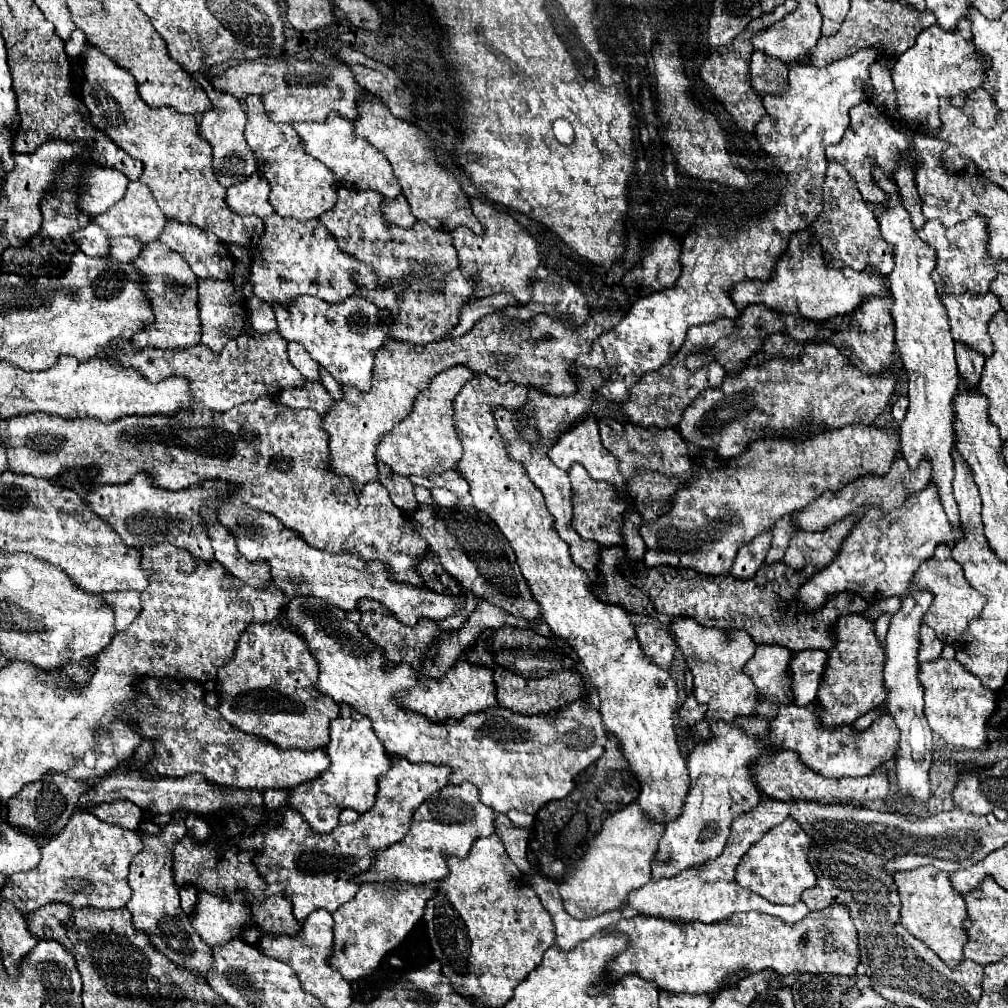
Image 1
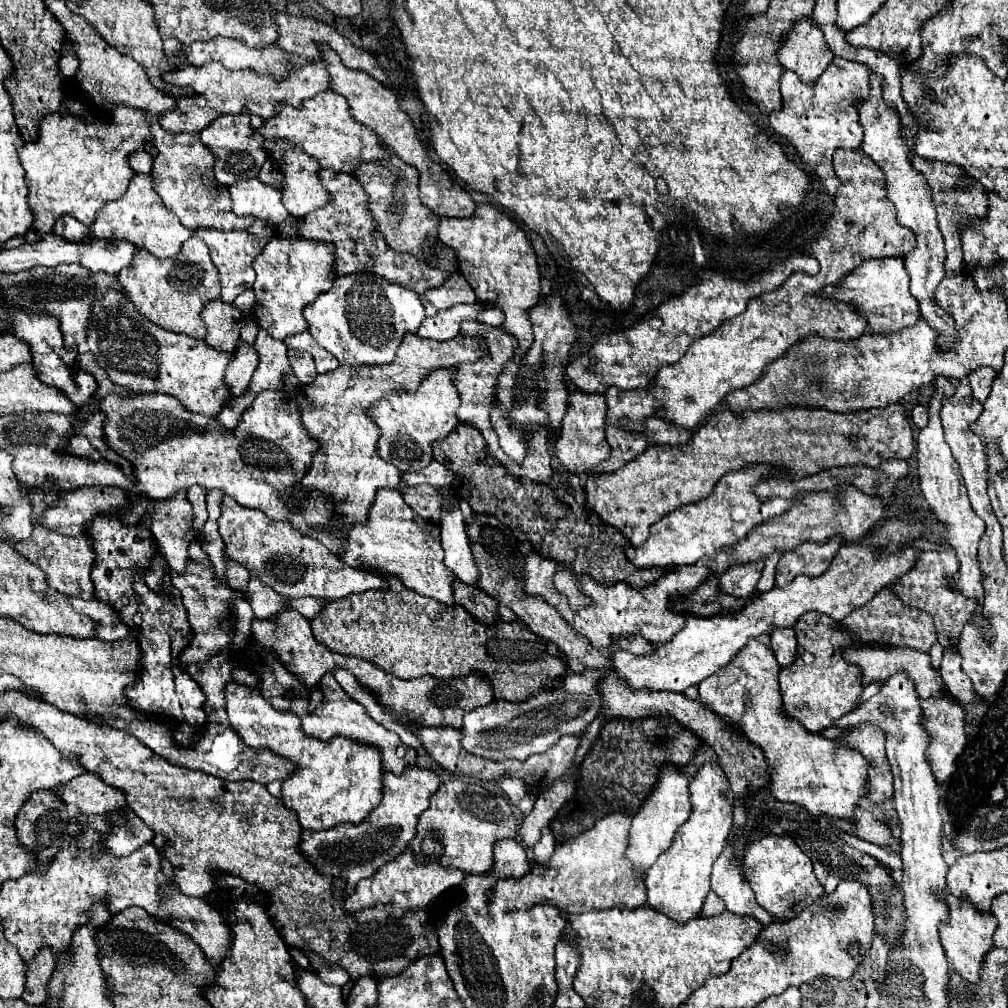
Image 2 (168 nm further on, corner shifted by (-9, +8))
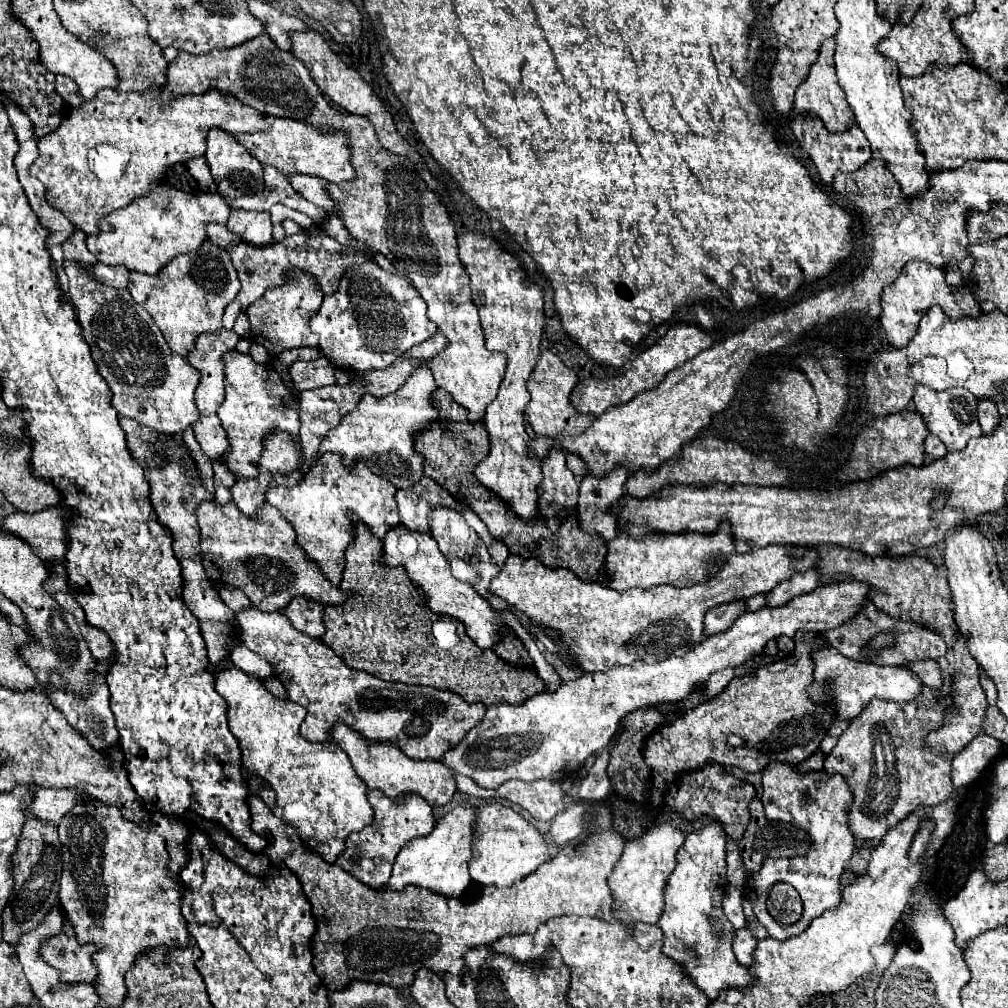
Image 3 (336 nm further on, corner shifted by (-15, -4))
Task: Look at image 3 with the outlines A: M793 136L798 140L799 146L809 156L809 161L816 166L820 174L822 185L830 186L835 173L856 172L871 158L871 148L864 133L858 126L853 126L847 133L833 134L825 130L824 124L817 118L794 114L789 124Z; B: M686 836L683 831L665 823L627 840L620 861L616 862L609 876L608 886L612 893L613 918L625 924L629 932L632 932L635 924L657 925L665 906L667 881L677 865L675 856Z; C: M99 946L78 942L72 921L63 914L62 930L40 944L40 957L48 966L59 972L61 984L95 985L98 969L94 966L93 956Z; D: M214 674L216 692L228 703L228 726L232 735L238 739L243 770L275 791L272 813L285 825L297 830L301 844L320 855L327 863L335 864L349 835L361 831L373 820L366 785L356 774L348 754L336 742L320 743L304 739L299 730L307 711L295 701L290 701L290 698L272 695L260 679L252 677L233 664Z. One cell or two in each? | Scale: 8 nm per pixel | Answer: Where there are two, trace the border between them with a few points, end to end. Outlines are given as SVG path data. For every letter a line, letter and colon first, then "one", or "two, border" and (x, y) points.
A: one
B: one
C: one
D: one

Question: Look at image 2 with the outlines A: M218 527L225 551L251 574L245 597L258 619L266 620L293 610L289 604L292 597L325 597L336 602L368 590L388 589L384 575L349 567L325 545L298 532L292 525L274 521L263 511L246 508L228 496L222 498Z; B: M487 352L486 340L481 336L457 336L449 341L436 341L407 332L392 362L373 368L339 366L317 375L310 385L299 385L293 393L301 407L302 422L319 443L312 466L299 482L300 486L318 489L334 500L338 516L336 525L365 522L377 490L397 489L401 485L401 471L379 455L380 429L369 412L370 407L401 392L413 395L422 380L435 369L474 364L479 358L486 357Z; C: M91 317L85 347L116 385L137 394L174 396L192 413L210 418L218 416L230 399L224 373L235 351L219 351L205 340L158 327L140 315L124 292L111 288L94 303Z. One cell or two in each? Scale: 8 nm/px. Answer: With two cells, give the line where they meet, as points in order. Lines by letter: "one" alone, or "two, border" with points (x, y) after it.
A: two, border (251, 575), (256, 574), (277, 592), (290, 597)
B: one
C: one

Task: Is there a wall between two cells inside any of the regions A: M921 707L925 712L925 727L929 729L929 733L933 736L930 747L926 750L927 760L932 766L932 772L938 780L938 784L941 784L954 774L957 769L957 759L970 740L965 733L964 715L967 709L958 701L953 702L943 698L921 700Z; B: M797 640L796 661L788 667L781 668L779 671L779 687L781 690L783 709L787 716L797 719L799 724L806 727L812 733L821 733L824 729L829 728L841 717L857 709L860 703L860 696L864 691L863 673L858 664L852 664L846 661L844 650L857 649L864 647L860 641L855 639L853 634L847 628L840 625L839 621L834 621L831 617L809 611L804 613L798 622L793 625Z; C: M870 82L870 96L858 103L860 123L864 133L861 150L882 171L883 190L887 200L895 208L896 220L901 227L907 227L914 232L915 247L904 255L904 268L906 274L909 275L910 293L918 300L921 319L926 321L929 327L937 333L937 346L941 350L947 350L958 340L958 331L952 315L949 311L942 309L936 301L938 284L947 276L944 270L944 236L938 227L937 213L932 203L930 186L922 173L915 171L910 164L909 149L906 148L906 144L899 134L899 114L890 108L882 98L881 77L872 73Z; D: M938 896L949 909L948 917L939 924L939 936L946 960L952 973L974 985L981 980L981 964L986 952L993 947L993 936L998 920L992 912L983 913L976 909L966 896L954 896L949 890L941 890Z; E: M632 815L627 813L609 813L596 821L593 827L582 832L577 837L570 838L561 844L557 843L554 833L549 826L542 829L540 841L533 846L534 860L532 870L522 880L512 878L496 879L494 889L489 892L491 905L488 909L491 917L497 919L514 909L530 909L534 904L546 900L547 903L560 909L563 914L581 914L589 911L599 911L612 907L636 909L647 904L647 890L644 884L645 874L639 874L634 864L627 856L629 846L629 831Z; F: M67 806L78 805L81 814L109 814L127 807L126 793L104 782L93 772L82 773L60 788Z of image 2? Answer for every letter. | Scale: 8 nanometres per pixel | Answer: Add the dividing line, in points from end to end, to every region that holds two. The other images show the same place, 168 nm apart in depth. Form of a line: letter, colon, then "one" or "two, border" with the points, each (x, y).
A: one
B: one
C: one
D: one
E: two, border (556, 842), (553, 853), (546, 863), (538, 861), (533, 863)
F: one

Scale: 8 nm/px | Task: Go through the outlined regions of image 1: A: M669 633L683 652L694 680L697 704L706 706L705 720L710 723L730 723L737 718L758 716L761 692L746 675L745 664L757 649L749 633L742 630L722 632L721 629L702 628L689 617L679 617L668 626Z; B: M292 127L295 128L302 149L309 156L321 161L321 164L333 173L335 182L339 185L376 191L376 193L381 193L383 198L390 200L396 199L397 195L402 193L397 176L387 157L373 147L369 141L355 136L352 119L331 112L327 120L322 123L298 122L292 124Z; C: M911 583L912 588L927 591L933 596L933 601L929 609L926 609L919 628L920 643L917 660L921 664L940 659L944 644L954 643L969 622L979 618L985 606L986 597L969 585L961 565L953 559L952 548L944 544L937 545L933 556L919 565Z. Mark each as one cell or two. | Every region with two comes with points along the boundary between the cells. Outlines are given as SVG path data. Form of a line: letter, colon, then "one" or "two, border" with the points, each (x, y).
A: one
B: one
C: two, border (921, 622), (924, 622), (943, 644)

